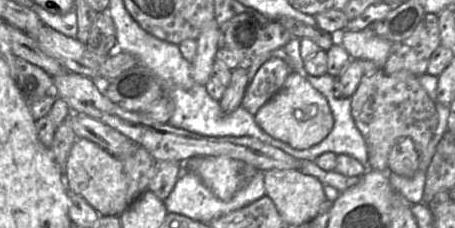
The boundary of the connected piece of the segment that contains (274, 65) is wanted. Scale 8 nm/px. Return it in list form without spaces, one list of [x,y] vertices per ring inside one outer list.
[[[280,58],[267,60],[248,84],[240,106],[255,115],[281,89],[292,72],[292,67]]]

